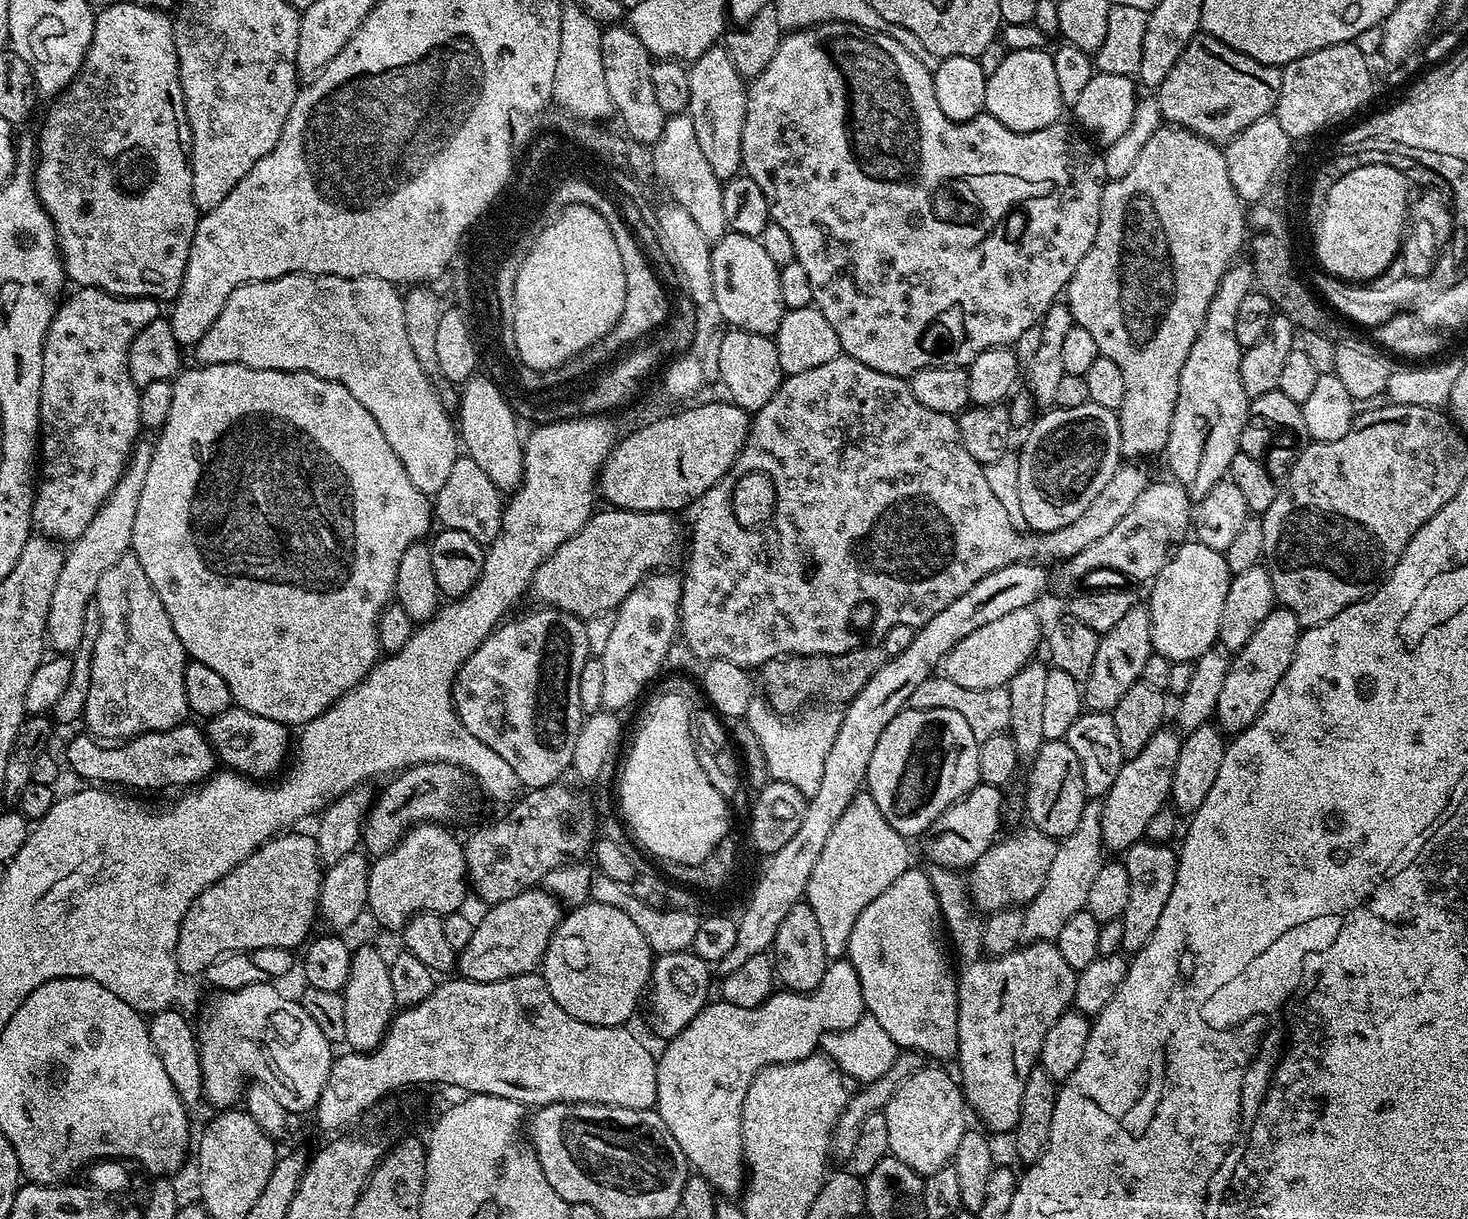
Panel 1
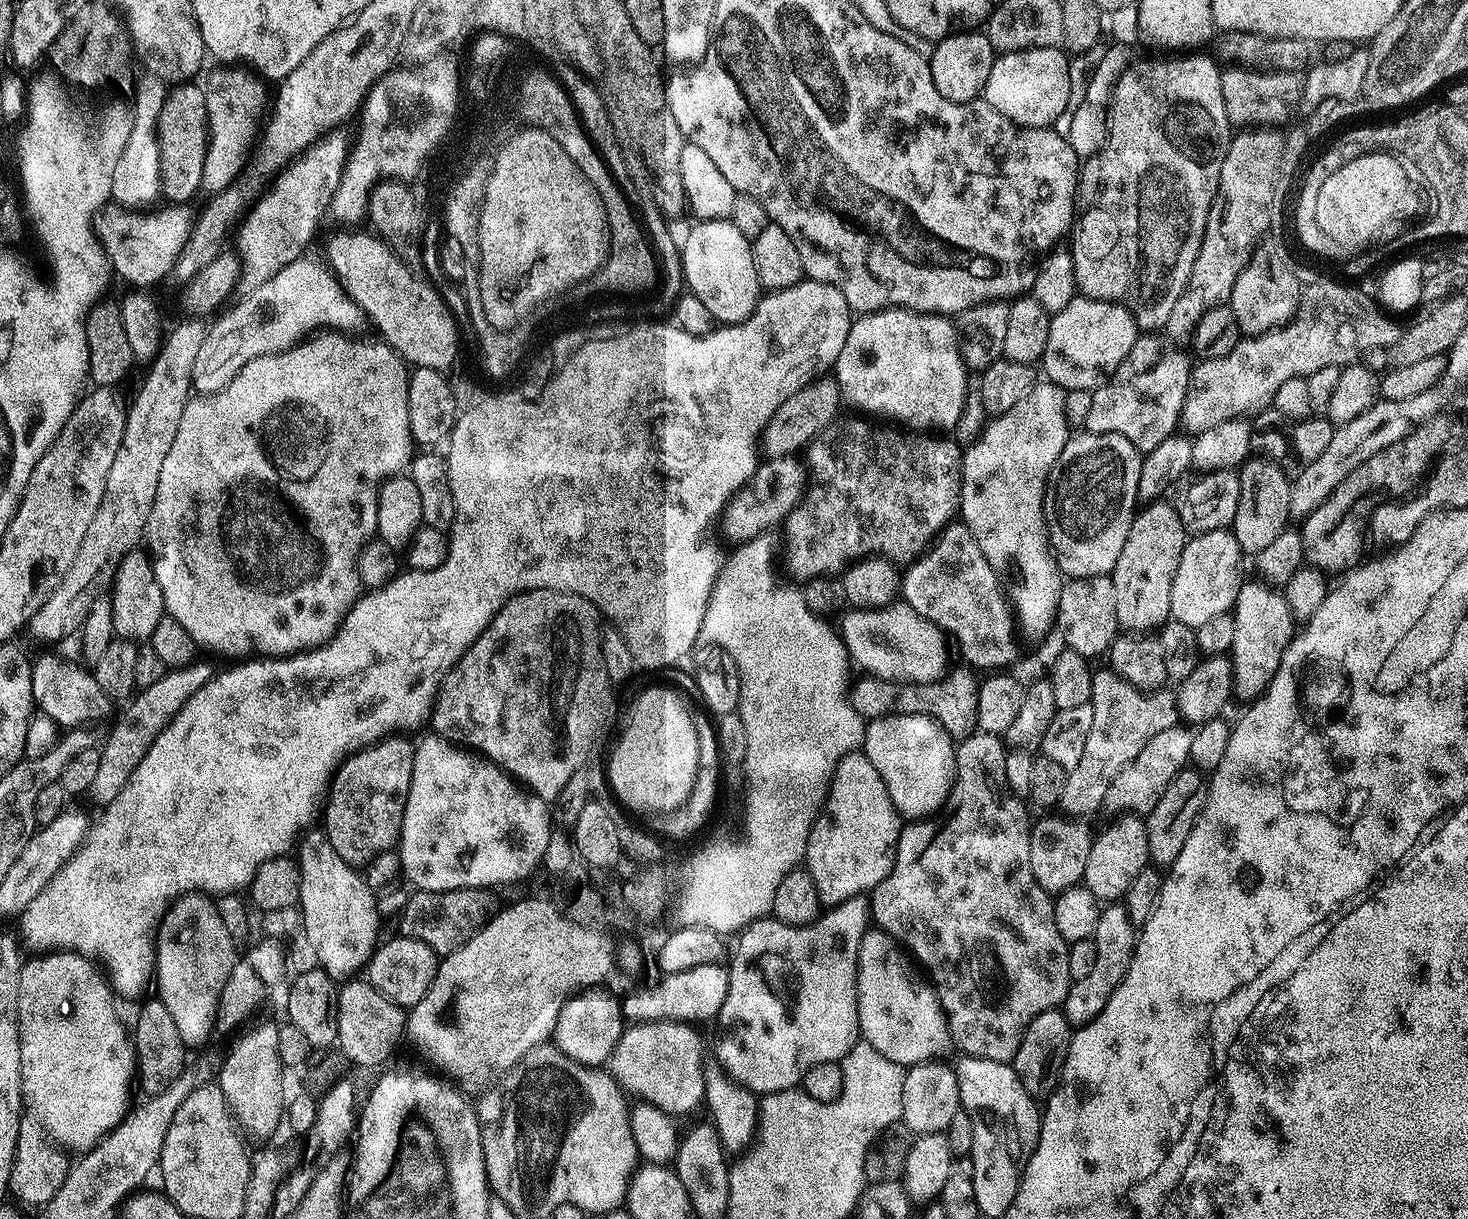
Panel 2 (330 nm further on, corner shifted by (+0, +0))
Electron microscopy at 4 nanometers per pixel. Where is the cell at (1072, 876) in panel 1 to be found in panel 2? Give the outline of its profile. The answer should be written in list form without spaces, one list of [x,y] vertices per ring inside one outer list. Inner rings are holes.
[[[1177,726],[1170,730],[1162,730],[1162,734],[1154,734],[1146,746],[1142,746],[1142,754],[1127,763],[1114,776],[1110,787],[1106,790],[1103,811],[1112,812],[1114,816],[1131,814],[1141,818],[1147,817],[1150,810],[1162,798],[1166,786],[1188,764],[1188,751],[1190,750],[1190,738],[1192,732],[1187,727]]]

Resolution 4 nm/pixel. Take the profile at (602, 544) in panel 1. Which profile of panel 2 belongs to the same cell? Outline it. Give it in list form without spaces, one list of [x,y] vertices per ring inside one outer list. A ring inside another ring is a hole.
[[[795,455],[773,456],[765,459],[757,467],[756,473],[749,478],[732,496],[722,511],[724,536],[732,546],[745,544],[756,536],[765,535],[775,526],[783,525],[788,515],[800,503],[806,487],[805,467],[796,461]]]

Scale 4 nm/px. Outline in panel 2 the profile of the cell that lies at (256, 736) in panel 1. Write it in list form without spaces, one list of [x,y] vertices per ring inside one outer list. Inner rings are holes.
[[[44,656],[32,664],[35,707],[64,730],[91,726],[95,720],[106,719],[114,708],[114,701],[98,686],[95,675],[87,667],[77,664],[59,660],[56,656]]]

